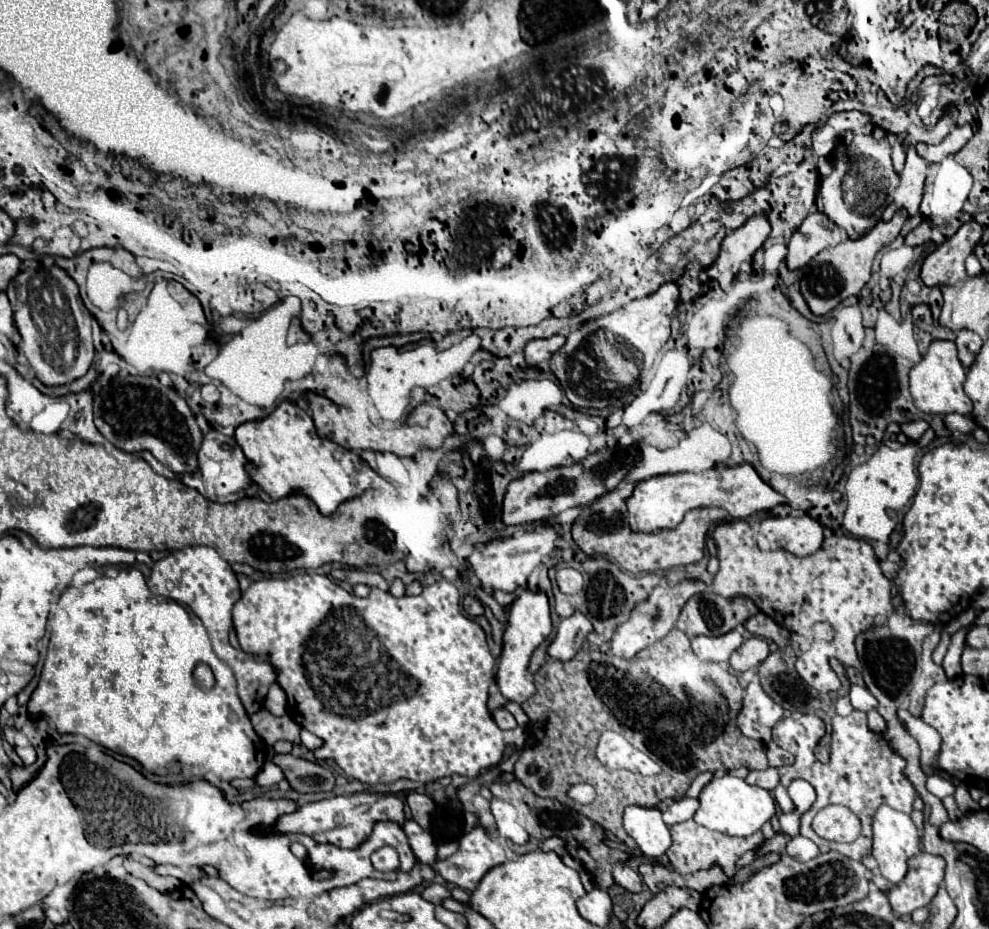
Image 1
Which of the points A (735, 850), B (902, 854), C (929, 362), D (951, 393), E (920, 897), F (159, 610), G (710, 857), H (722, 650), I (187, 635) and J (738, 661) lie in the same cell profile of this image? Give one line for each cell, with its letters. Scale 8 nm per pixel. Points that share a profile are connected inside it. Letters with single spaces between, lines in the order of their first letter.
A G
B
C D
E
F I
H
J

